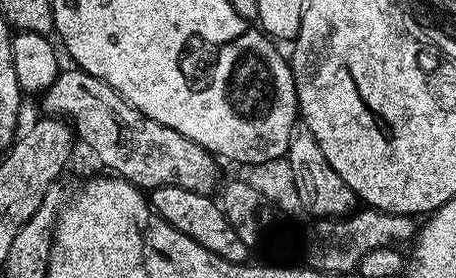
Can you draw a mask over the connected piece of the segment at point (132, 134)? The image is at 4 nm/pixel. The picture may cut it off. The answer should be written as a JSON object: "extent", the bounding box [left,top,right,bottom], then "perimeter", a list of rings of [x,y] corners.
{"extent":[40,69,217,192],"perimeter":[[[79,69],[61,70],[59,77],[40,96],[45,116],[67,121],[77,140],[96,154],[96,159],[111,174],[141,189],[162,185],[178,185],[191,191],[211,192],[217,186],[217,156],[202,145],[182,137],[178,129],[170,129],[130,105],[106,81]]]}

